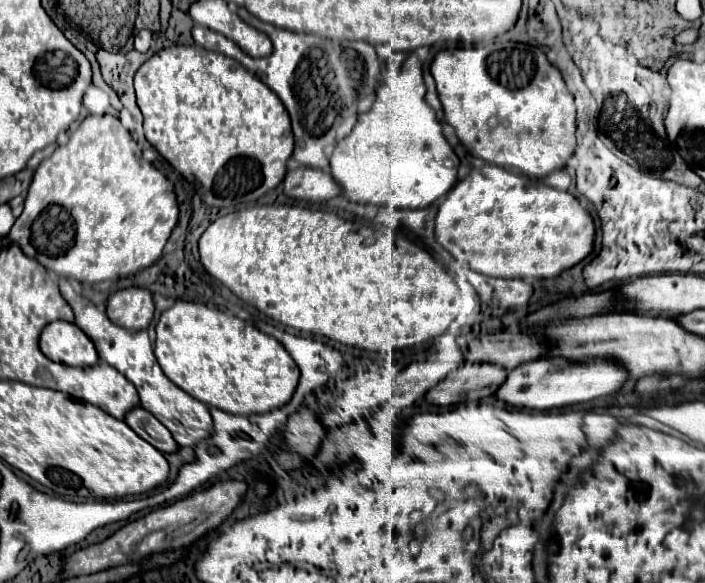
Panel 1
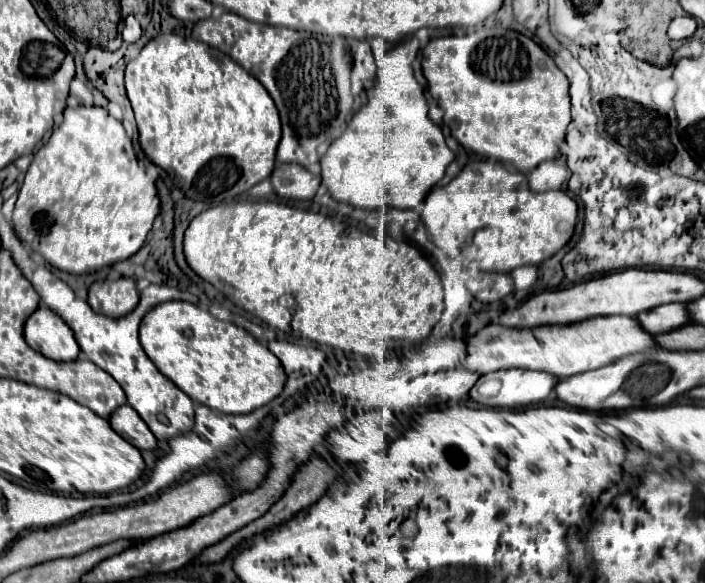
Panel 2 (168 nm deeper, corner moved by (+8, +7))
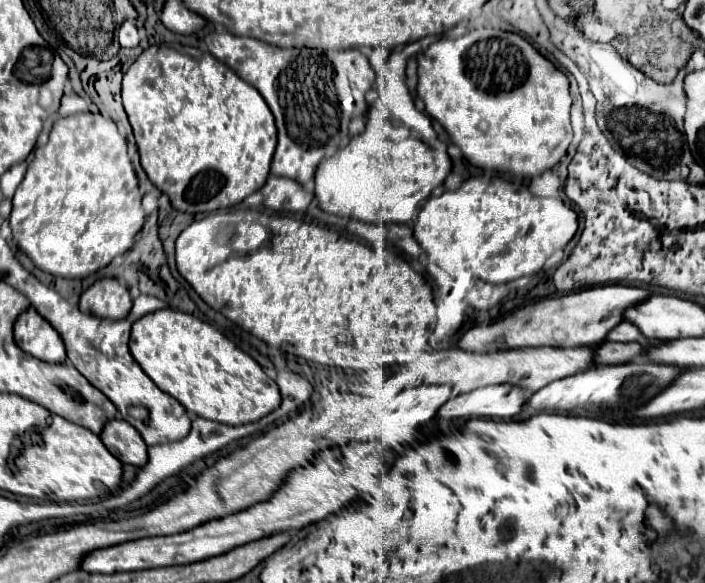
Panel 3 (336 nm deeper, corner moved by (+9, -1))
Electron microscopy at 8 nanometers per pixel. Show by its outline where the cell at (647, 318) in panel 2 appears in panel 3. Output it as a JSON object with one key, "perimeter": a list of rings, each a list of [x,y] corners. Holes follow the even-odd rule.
{"perimeter":[[[618,323],[608,335],[606,341],[620,341],[620,343],[630,343],[630,341],[640,341],[640,331],[632,323]]]}

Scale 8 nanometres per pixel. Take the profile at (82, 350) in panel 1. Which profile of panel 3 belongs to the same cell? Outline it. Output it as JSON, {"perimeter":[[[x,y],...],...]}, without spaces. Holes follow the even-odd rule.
{"perimeter":[[[28,307],[22,311],[14,323],[14,339],[20,349],[46,363],[64,363],[64,343],[58,331],[40,315],[36,309]]]}

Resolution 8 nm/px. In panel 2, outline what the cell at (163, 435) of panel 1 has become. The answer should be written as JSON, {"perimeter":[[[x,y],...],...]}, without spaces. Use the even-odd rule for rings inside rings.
{"perimeter":[[[123,405],[123,407],[115,409],[111,413],[109,421],[111,421],[111,427],[121,437],[125,437],[129,443],[133,443],[137,449],[145,451],[145,449],[155,449],[157,447],[157,437],[151,433],[151,429],[147,429],[147,423],[129,405]]]}

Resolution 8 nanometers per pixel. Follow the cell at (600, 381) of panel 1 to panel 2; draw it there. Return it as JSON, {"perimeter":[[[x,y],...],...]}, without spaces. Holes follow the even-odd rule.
{"perimeter":[[[503,369],[495,373],[487,373],[479,379],[479,383],[471,389],[471,397],[487,407],[505,407],[505,409],[515,409],[515,407],[527,407],[527,405],[537,405],[549,397],[549,393],[555,389],[559,379],[551,373],[543,371],[525,371],[525,369]],[[489,379],[499,379],[503,383],[501,391],[497,397],[483,397],[479,395],[477,387],[483,381]]]}

